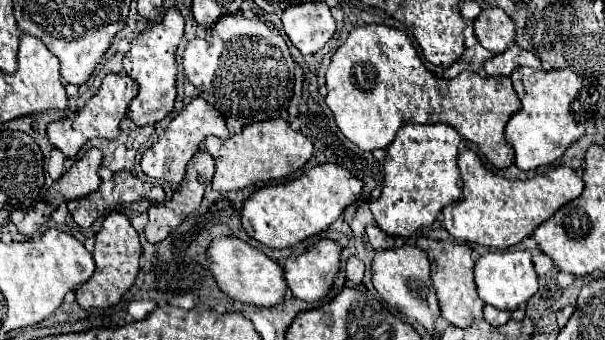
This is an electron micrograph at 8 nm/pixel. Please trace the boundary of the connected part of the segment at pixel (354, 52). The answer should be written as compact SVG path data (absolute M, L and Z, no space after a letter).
M360 26L354 28L348 40L336 50L332 62L326 72L326 104L332 110L340 132L358 148L374 150L388 148L394 140L396 132L406 124L448 124L460 132L462 138L476 144L480 152L488 158L488 162L496 168L508 168L514 160L514 150L504 140L504 126L514 112L520 110L518 96L514 94L512 82L508 76L488 76L480 78L474 72L462 72L452 80L444 80L434 76L418 58L416 48L410 38L388 26Z

